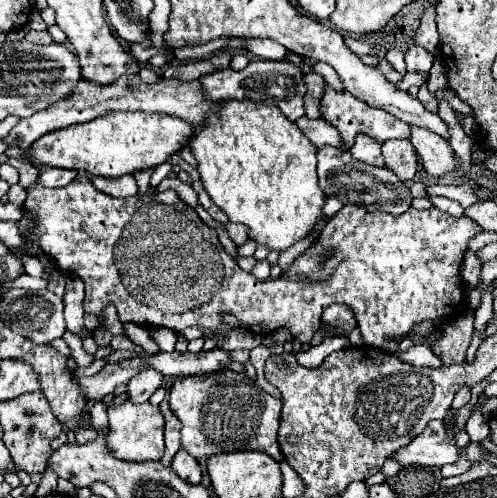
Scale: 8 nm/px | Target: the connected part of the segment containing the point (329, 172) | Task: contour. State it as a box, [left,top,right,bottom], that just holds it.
[318,147,412,215]

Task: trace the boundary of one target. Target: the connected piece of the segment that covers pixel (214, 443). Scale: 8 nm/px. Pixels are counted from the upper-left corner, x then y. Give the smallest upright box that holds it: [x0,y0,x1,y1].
[170,369,284,461]

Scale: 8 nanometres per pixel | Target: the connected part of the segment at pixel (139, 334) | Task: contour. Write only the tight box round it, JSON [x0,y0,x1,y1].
[124,323,160,355]

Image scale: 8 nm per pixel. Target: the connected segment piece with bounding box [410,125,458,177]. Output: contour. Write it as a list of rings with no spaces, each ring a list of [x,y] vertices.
[[[410,125],[410,129],[412,129],[410,143],[414,145],[416,153],[420,155],[428,175],[440,177],[448,171],[458,169],[458,163],[454,159],[454,151],[450,149],[448,141],[444,141],[440,135],[436,135],[428,129],[420,129],[416,125]]]

